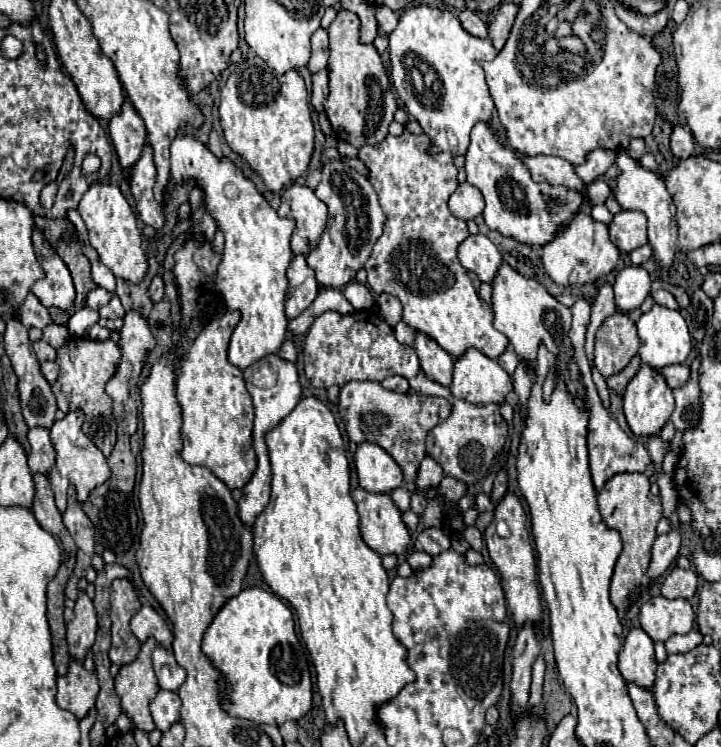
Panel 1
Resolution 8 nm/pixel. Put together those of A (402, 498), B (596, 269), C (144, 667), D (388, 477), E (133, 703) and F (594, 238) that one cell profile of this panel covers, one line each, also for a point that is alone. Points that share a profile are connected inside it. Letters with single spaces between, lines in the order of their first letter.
A
B F
C E
D

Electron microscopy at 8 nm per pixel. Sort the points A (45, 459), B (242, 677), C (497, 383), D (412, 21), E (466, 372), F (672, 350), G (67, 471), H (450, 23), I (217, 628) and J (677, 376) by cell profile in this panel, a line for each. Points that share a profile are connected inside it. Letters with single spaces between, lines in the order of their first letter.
A
B I
C E
D H
F
G
J

